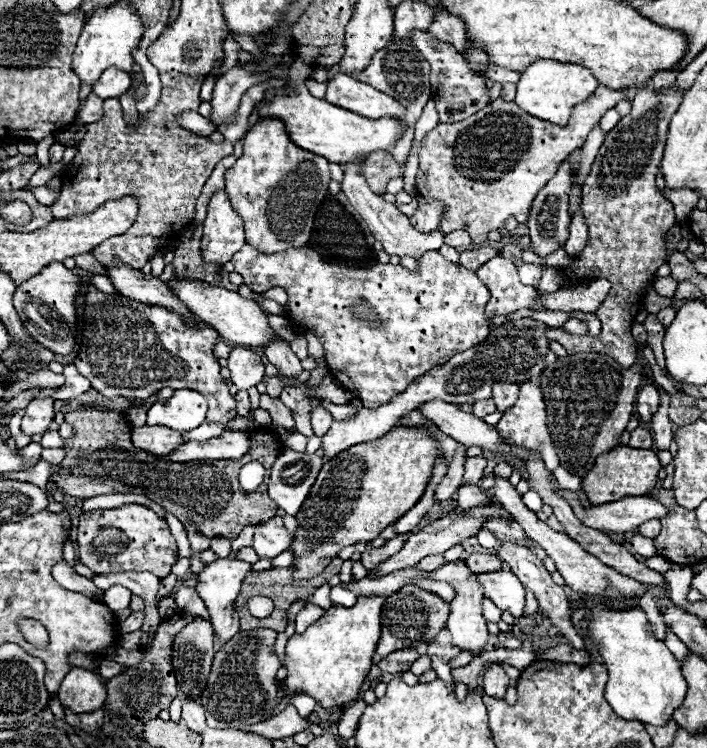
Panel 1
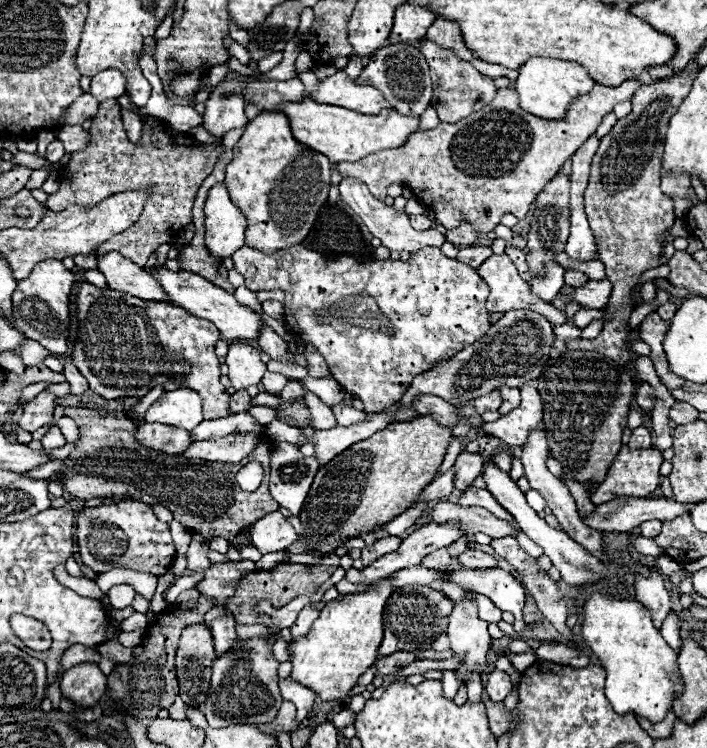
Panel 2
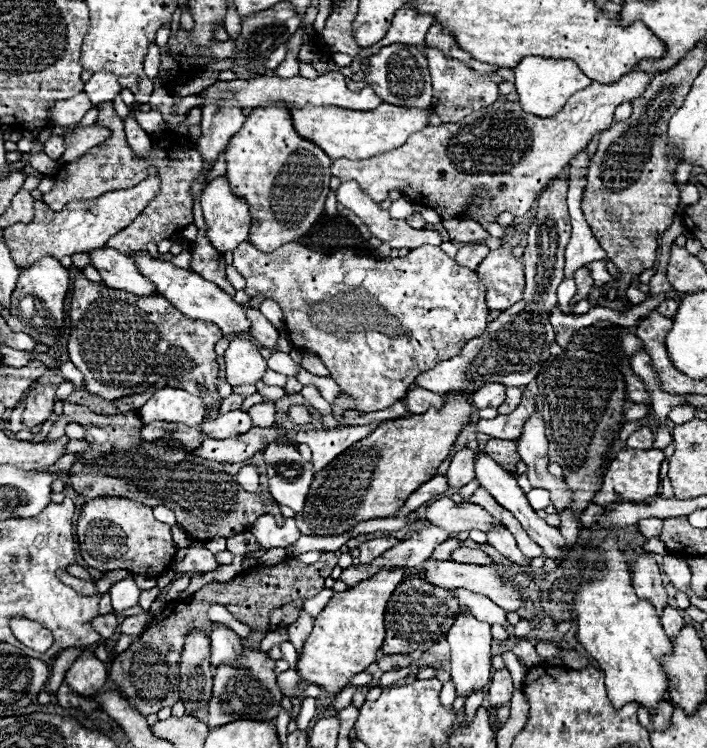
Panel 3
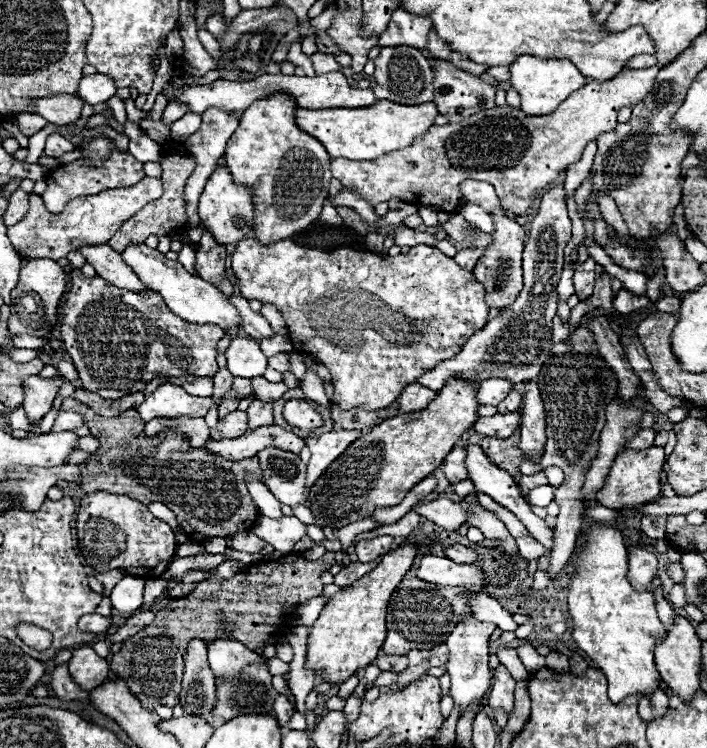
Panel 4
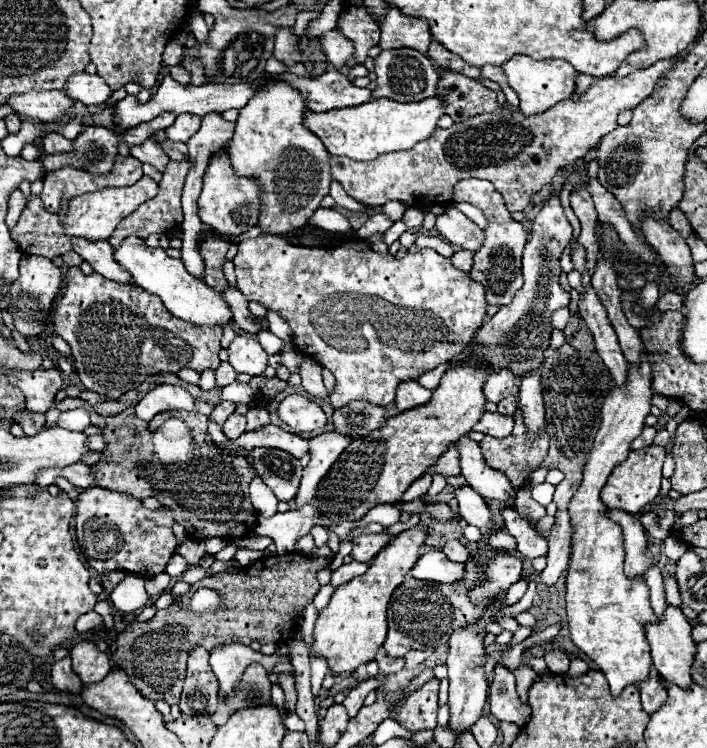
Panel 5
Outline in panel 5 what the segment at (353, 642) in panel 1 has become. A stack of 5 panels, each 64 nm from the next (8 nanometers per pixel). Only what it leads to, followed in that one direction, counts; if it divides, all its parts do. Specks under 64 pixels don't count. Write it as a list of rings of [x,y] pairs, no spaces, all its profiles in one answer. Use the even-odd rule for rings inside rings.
[[[422,526],[394,536],[392,542],[372,560],[366,574],[356,576],[352,582],[342,584],[332,594],[328,606],[320,612],[314,628],[312,652],[328,662],[328,670],[334,676],[352,674],[358,666],[374,660],[376,650],[386,638],[386,608],[392,592],[404,582],[404,576],[412,570],[418,560],[418,550],[424,544],[426,532]]]

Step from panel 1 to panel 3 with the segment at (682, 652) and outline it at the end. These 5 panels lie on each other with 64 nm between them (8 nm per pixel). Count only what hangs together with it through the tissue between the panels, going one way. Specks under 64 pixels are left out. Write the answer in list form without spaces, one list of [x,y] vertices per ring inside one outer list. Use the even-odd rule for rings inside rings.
[[[670,606],[664,608],[660,622],[662,622],[662,628],[670,640],[674,640],[674,634],[678,634],[678,630],[682,630],[682,626],[684,626],[684,618],[680,616],[680,610],[670,608]]]

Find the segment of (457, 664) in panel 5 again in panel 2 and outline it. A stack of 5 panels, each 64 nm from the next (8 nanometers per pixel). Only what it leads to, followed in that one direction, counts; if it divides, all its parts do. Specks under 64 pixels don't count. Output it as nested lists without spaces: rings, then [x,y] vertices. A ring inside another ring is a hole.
[[[460,600],[454,604],[446,632],[454,654],[464,658],[464,662],[456,670],[458,680],[472,672],[478,672],[482,680],[486,680],[486,660],[492,638],[488,634],[488,624],[478,618],[478,606],[474,600]]]

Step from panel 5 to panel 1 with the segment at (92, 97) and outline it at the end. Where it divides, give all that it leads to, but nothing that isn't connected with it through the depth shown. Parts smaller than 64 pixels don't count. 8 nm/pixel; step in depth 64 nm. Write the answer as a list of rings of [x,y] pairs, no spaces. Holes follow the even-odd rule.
[[[110,66],[100,78],[98,82],[94,84],[94,92],[106,100],[106,98],[118,98],[122,96],[126,90],[130,88],[130,74],[116,68],[116,66]]]

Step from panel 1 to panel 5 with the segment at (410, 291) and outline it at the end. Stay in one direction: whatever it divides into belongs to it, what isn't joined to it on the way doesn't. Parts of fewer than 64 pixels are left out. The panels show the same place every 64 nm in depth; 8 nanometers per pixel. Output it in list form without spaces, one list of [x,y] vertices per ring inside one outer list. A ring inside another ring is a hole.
[[[258,236],[240,242],[232,262],[236,268],[238,290],[248,300],[278,312],[294,332],[294,346],[334,374],[334,408],[342,408],[346,402],[354,400],[374,402],[376,406],[394,402],[398,384],[416,380],[434,366],[458,356],[470,344],[486,316],[482,284],[474,282],[468,272],[454,268],[450,258],[440,256],[432,248],[412,246],[402,258],[394,258],[392,254],[384,256],[370,250],[366,242],[322,250],[292,246],[280,236]]]

